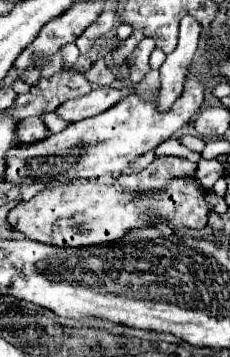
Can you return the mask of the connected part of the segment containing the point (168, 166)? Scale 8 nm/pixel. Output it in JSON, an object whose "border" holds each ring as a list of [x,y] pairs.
{"border":[[[155,157],[143,171],[119,177],[119,185],[129,191],[161,189],[171,177],[195,177],[197,163],[179,157]]]}

